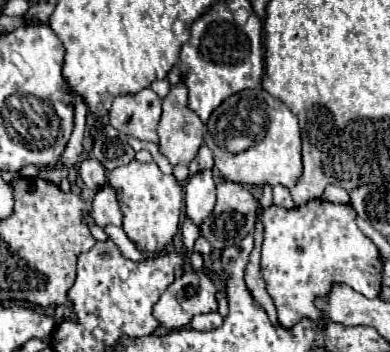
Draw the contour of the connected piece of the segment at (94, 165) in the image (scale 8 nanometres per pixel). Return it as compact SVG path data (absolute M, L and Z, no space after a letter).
M88 158L80 164L80 170L78 170L84 186L88 190L100 190L104 184L106 184L106 168L96 160L96 158Z

